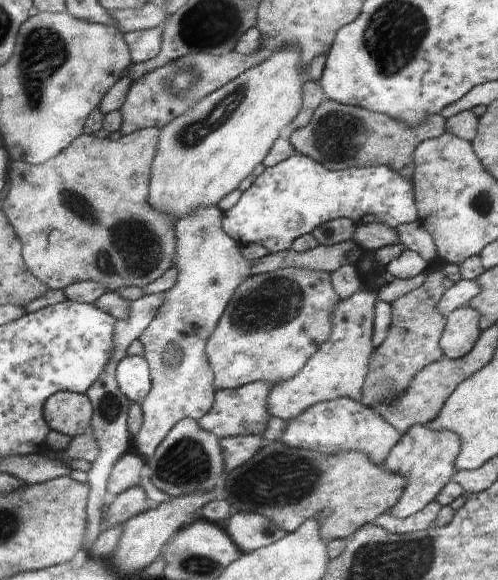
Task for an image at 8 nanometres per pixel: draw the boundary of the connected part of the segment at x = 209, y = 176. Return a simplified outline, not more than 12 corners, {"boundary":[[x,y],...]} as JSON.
{"boundary":[[298,47],[162,128],[152,203],[216,207],[300,114]]}

